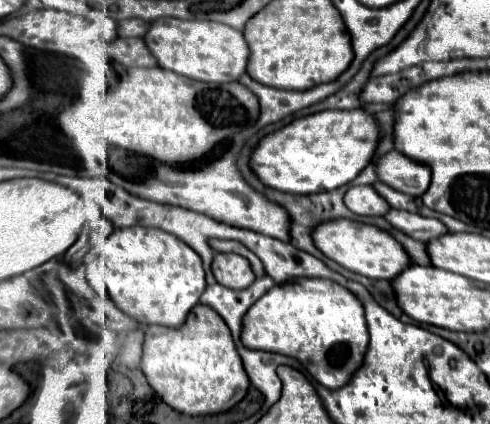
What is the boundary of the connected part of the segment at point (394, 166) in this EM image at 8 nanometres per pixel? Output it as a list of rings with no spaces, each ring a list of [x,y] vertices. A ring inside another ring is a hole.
[[[402,152],[382,156],[376,164],[376,174],[384,184],[410,196],[422,196],[430,186],[430,168]]]

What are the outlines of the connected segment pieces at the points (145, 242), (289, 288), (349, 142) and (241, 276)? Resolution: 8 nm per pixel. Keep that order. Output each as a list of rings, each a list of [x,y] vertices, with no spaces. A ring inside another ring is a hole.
[[[116,228],[100,246],[100,272],[114,304],[144,324],[180,326],[206,288],[202,258],[160,228]]]
[[[296,278],[292,284],[278,284],[268,290],[244,316],[242,344],[252,350],[266,350],[292,356],[308,366],[308,372],[326,388],[342,388],[362,366],[368,348],[368,324],[362,302],[344,286],[328,278]]]
[[[324,110],[298,118],[262,138],[250,166],[270,188],[282,192],[326,192],[346,186],[370,164],[380,136],[380,126],[368,110]]]
[[[216,254],[212,272],[216,280],[230,290],[244,290],[256,280],[250,262],[238,254]]]

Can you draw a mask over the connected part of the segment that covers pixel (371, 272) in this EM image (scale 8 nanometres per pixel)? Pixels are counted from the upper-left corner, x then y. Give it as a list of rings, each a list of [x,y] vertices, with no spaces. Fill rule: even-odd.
[[[334,220],[328,224],[320,224],[320,228],[316,228],[312,236],[316,236],[316,246],[328,258],[336,260],[344,268],[358,272],[366,278],[394,280],[402,270],[406,270],[412,264],[410,254],[404,250],[404,246],[398,240],[394,240],[392,234],[372,224],[354,222],[354,220]]]

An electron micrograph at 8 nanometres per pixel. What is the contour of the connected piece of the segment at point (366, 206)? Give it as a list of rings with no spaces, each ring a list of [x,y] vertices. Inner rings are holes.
[[[372,186],[348,188],[344,202],[358,216],[384,216],[390,210],[390,204]]]

